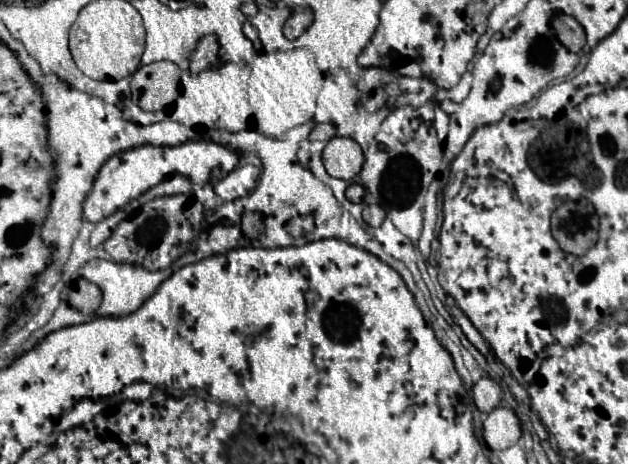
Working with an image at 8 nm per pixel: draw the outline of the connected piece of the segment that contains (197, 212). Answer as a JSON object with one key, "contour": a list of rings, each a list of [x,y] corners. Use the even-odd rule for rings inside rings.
{"contour":[[[169,195],[157,197],[145,203],[133,219],[123,219],[113,235],[103,243],[103,249],[115,263],[137,263],[149,271],[167,269],[177,257],[181,257],[205,221],[205,207],[193,195]]]}

